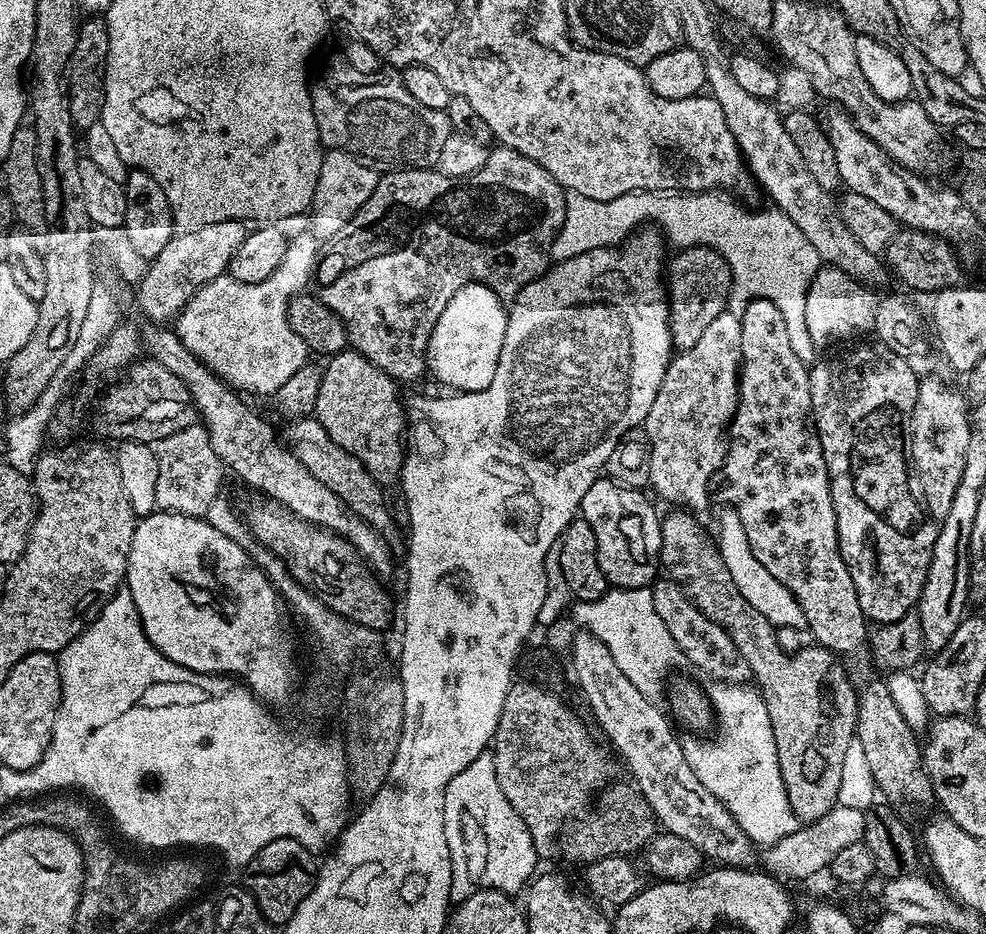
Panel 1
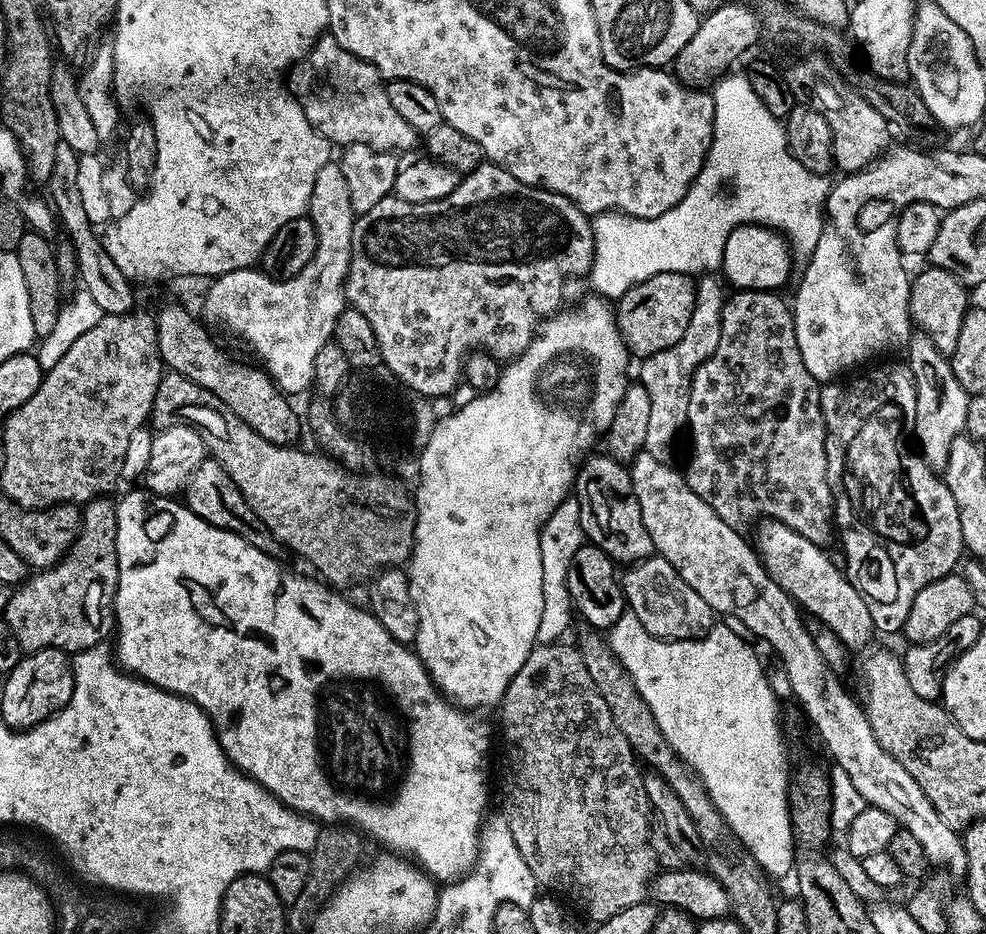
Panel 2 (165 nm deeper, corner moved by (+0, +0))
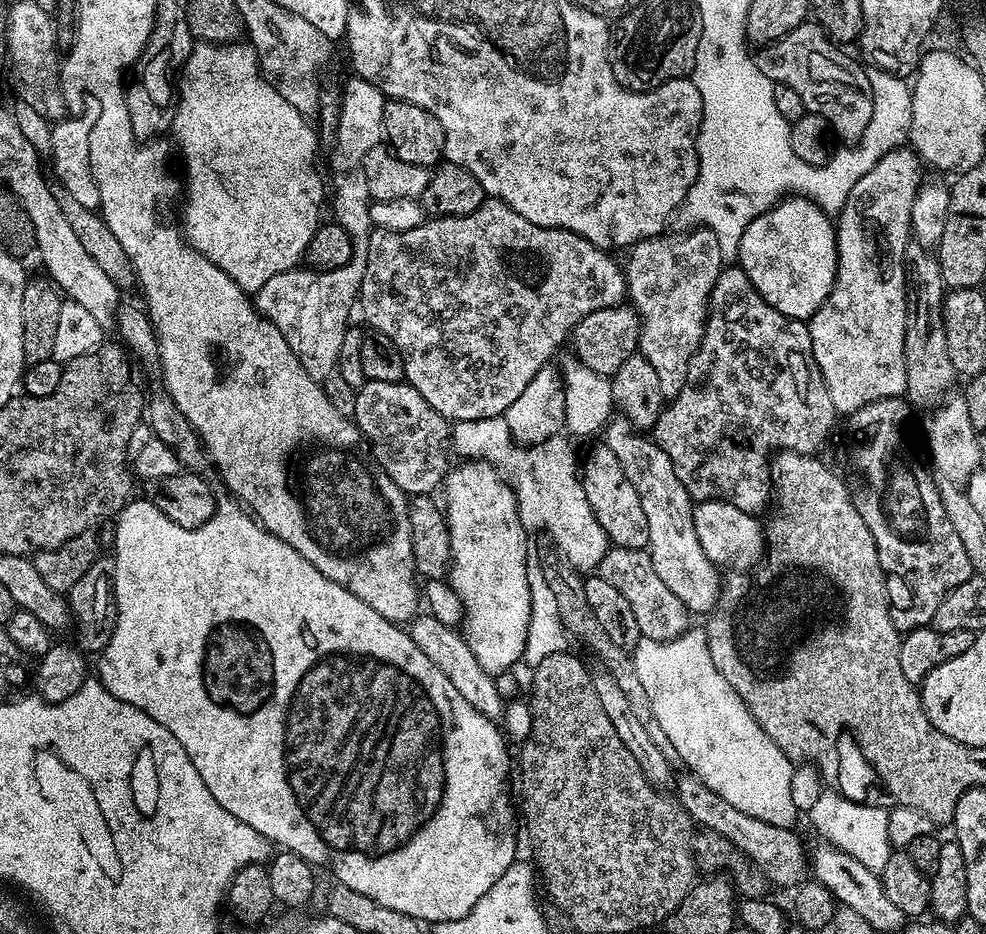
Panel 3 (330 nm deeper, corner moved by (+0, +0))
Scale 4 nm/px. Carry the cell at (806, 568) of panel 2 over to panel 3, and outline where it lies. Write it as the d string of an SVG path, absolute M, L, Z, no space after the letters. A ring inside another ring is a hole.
M725 500L699 501L692 509L692 525L703 552L717 567L748 572L763 559L766 551L766 530L763 523L747 509L734 506Z

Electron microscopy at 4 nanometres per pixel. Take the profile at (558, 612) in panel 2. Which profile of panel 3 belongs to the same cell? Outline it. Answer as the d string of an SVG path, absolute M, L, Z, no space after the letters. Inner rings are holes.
M504 416L455 421L450 430L451 447L454 446L460 458L478 461L492 467L496 476L514 492L520 518L522 520L530 518L532 523L544 526L555 542L553 544L555 549L569 564L573 566L586 564L587 571L592 572L599 567L610 547L610 542L601 524L594 517L589 502L586 501L580 460L578 456L576 458L572 443L573 439L569 435L558 433L534 445L521 445L512 436Z

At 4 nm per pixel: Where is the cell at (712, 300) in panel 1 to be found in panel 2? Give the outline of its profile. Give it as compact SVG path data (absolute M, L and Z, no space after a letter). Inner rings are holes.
M667 272L654 274L654 278L646 278L646 282L626 290L614 311L620 336L633 357L653 356L679 342L694 314L696 286L697 281L691 275Z

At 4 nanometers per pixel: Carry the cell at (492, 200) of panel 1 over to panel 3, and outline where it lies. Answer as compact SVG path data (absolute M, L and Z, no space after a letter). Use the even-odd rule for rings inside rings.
M495 198L485 199L478 210L465 216L437 216L425 219L423 224L414 226L414 230L395 232L386 228L376 228L368 239L368 261L366 274L360 283L358 308L364 311L368 319L369 329L386 334L404 359L404 380L412 384L423 398L448 422L470 419L486 419L503 416L512 402L517 401L522 390L526 389L530 380L538 374L540 368L549 363L552 355L557 355L556 347L569 339L576 323L586 314L603 308L614 308L626 296L626 281L621 265L611 260L609 253L603 248L596 248L585 236L579 236L569 228L543 228L537 224L526 222L522 214L518 214L508 204Z

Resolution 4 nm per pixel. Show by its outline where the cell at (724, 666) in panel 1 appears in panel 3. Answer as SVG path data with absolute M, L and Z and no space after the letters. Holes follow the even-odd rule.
M609 547L602 558L599 571L621 592L626 602L630 602L630 610L634 610L634 619L638 621L638 630L641 637L646 640L673 640L684 632L689 631L690 613L682 602L677 598L658 578L654 570L651 552L642 548L618 548Z

